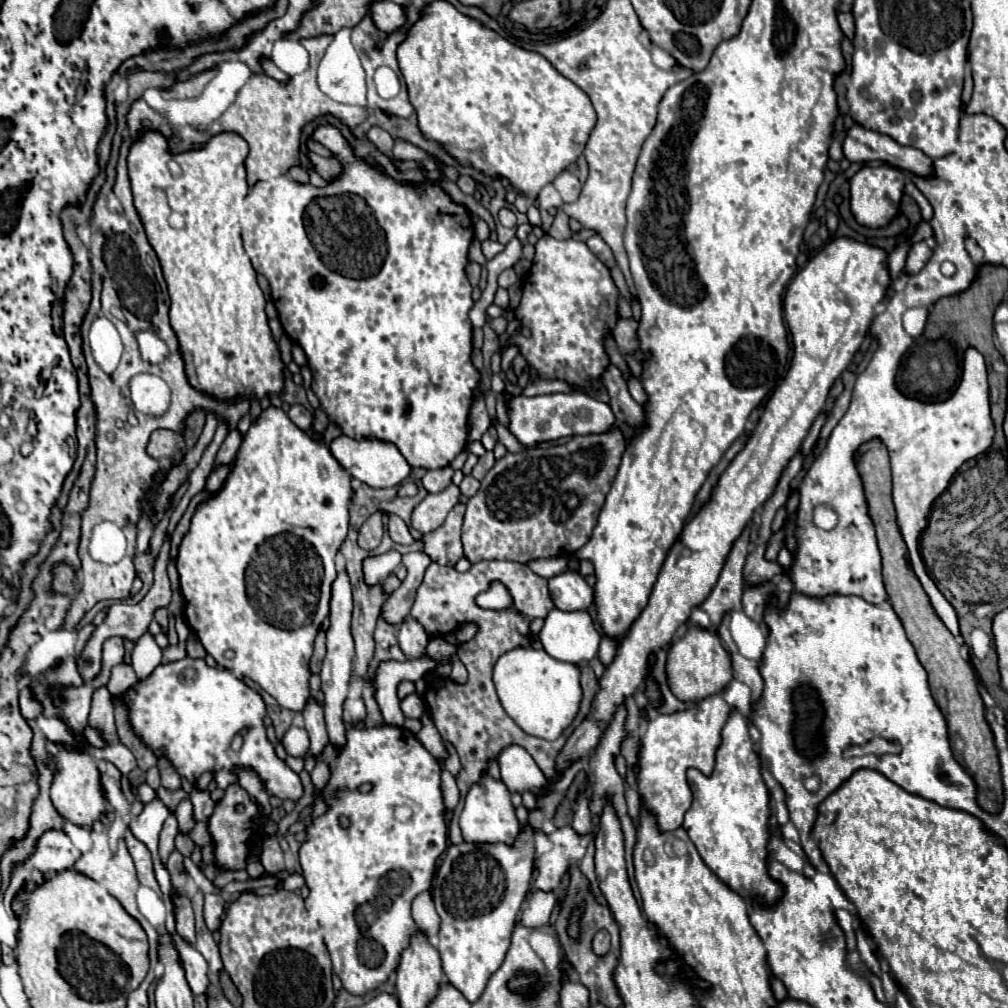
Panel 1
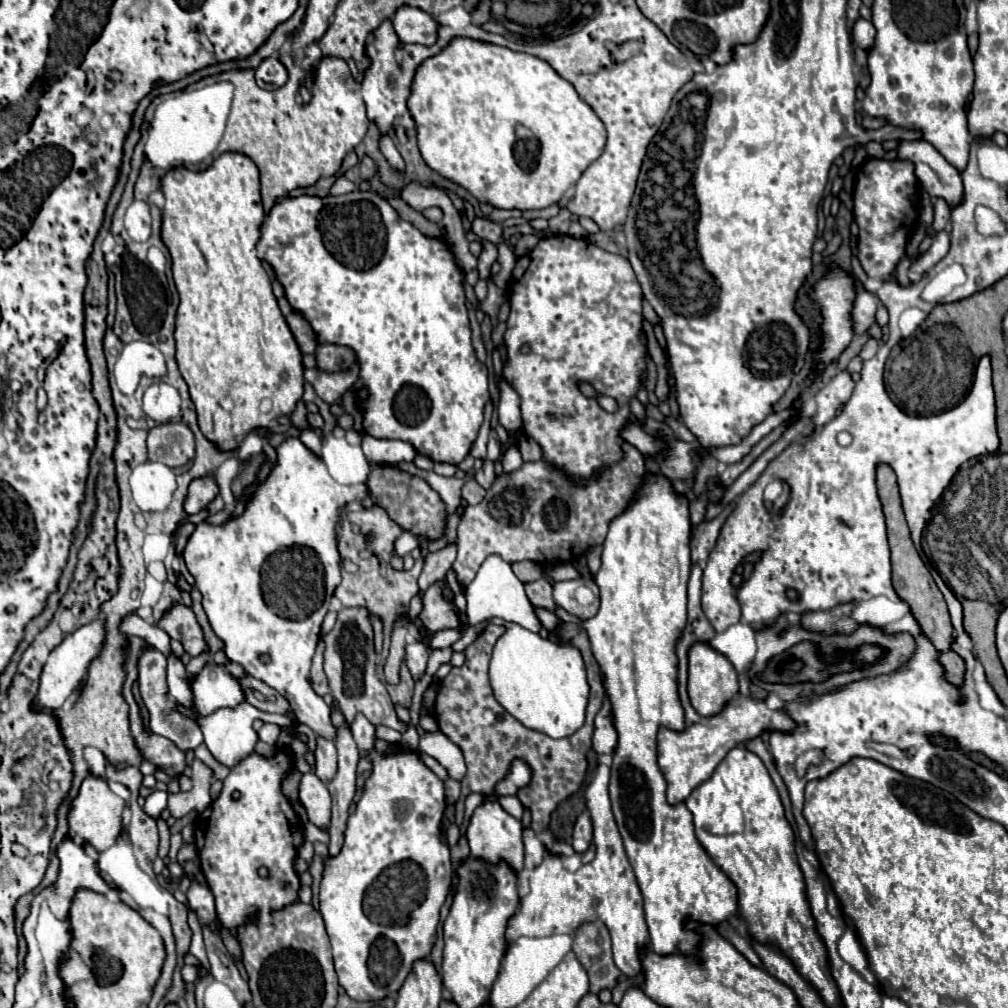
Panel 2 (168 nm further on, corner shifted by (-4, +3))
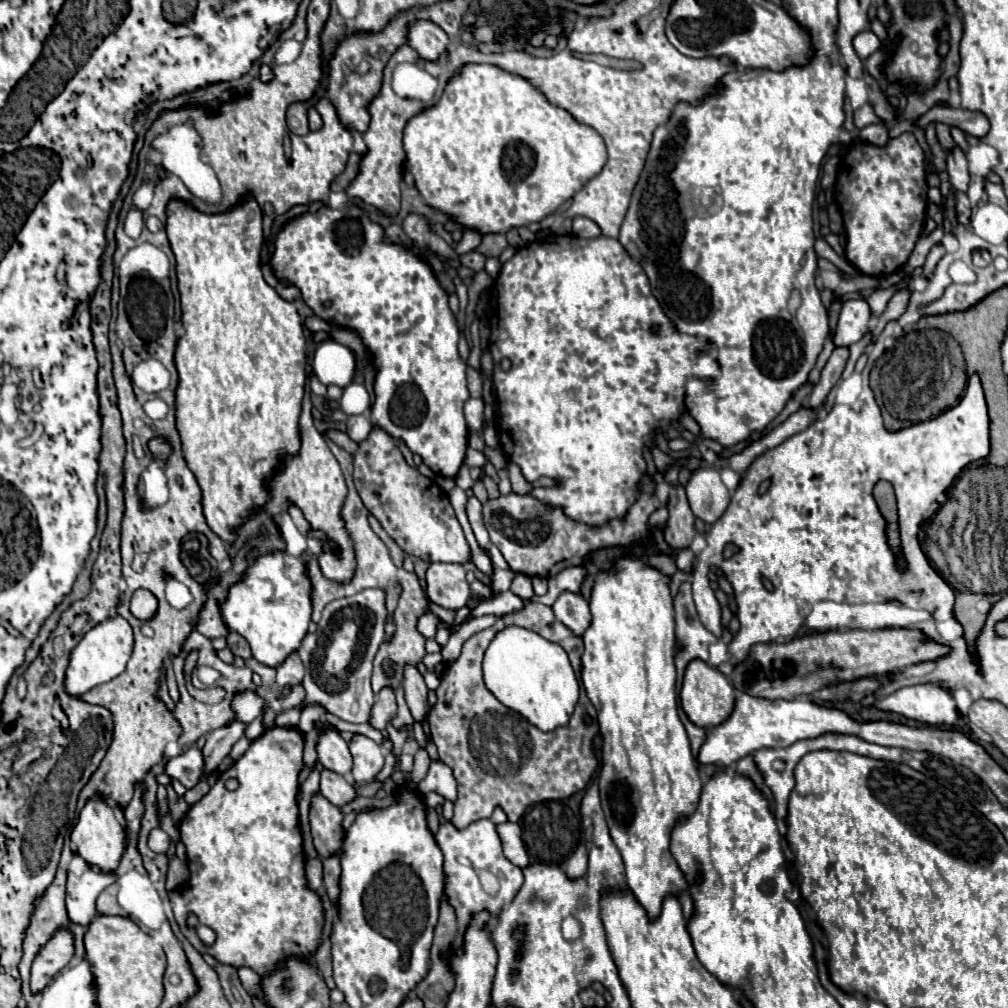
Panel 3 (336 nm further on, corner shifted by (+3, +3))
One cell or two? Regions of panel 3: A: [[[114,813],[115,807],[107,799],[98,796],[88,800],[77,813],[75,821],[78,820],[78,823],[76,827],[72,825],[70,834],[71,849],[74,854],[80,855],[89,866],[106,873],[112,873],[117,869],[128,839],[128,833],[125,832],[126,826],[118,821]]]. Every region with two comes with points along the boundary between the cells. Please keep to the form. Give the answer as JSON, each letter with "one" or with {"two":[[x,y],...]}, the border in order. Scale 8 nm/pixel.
{"A":"one"}

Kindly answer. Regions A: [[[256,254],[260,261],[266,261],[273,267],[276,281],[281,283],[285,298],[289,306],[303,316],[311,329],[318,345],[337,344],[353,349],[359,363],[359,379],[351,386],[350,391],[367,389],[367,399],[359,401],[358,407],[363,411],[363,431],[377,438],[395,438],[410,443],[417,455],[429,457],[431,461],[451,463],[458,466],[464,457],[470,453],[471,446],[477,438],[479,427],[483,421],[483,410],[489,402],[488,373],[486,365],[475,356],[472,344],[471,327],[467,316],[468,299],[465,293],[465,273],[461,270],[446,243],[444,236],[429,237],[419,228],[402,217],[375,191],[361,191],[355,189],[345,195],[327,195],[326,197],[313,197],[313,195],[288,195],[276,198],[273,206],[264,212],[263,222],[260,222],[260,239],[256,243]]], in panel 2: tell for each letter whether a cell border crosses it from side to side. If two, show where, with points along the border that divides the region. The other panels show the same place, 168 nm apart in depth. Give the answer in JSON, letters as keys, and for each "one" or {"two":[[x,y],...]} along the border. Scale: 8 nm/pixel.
{"A":"one"}

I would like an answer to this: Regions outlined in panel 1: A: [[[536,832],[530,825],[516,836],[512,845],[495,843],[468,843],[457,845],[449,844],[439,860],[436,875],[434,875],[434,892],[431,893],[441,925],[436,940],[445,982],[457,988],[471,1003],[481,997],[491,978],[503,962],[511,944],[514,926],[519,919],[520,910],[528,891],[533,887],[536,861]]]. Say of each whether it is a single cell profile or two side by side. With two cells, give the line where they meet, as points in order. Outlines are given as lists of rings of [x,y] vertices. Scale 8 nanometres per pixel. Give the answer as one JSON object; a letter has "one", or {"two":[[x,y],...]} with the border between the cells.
{"A":"one"}

